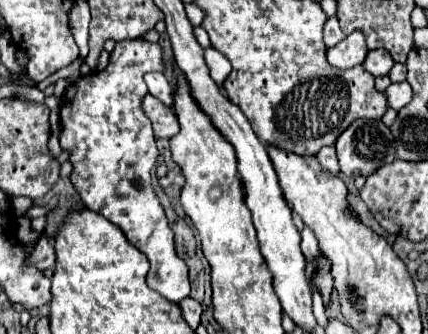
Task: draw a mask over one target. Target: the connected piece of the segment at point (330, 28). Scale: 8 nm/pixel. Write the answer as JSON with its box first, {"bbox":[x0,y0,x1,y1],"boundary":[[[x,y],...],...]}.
{"bbox":[323,17,345,47],"boundary":[[[329,17],[329,21],[325,23],[325,31],[323,31],[323,41],[327,47],[333,47],[337,45],[339,41],[345,39],[345,33],[341,31],[339,23],[337,23],[337,17]]]}

